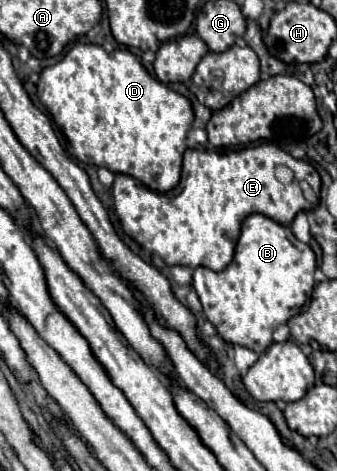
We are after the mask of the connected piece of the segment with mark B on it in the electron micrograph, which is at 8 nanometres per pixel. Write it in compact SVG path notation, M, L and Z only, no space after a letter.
M254 213L242 223L242 235L236 245L236 253L232 263L224 271L212 271L208 267L194 269L192 287L196 289L204 313L208 321L218 329L224 341L248 347L256 353L264 353L272 345L272 333L278 325L286 323L290 317L302 313L306 299L310 303L314 291L314 271L316 271L316 255L308 243L302 243L294 237L294 233L266 215Z

